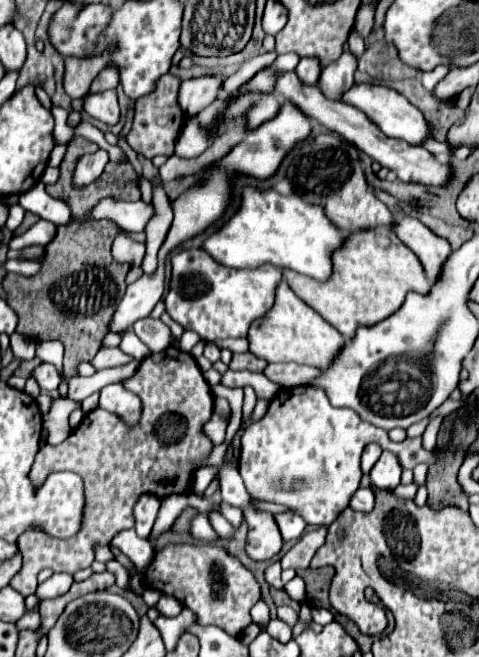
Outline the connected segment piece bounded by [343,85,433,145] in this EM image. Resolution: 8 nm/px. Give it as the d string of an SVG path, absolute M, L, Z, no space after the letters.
M355 85L343 95L343 101L349 101L353 107L361 109L387 137L403 139L411 145L423 145L425 141L433 139L433 125L425 119L425 115L417 107L413 107L395 89L383 85Z

